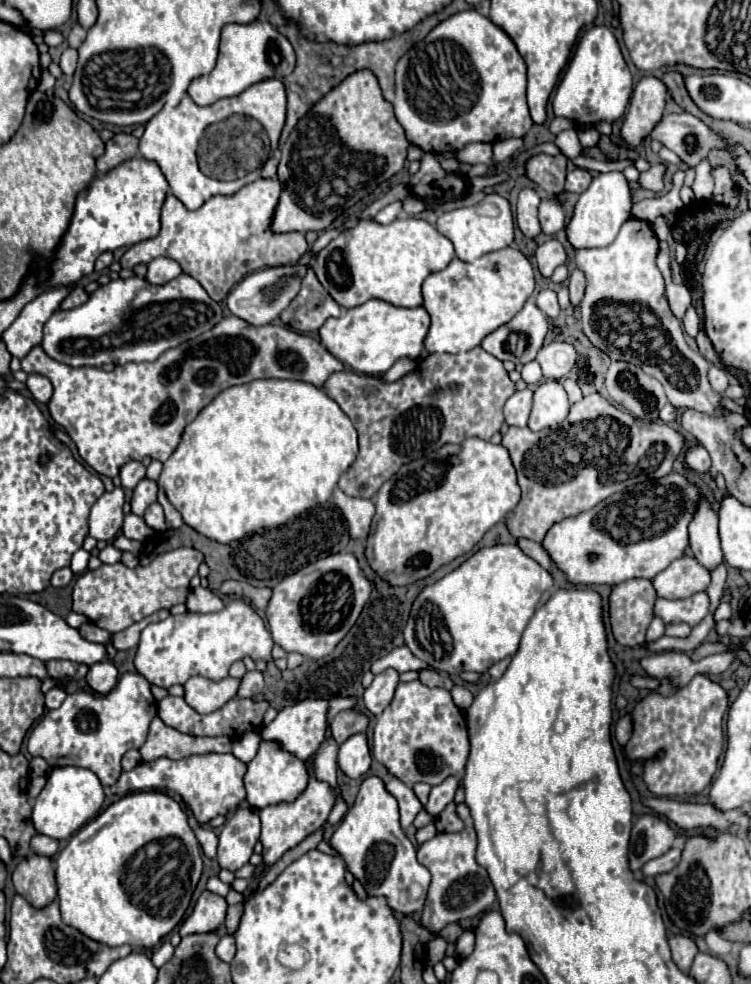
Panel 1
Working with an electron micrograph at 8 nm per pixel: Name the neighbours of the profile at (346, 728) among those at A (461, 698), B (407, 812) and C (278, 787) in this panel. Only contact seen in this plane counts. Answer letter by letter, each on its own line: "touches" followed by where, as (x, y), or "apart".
A: apart
B: apart
C: apart

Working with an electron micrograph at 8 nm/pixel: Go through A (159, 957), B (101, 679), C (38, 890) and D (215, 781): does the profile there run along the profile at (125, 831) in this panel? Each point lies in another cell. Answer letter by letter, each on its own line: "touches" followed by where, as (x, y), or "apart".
A: touches (159, 943)
B: apart
C: touches (55, 877)
D: touches (149, 790)

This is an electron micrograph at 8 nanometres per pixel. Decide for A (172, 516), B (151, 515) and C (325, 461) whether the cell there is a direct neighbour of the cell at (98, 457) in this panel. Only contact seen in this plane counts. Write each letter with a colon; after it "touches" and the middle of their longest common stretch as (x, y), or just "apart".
A: apart
B: apart
C: touches (237, 385)

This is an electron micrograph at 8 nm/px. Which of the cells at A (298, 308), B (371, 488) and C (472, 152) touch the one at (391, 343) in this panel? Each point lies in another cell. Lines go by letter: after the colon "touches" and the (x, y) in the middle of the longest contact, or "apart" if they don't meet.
A: touches (326, 319)
B: touches (363, 373)
C: apart

